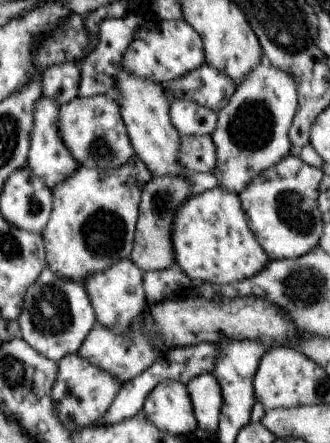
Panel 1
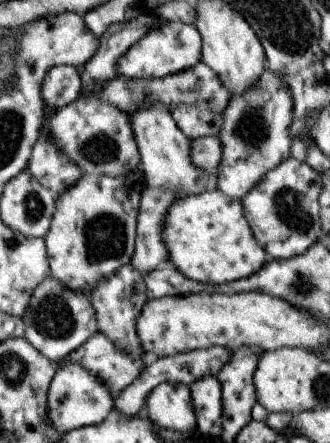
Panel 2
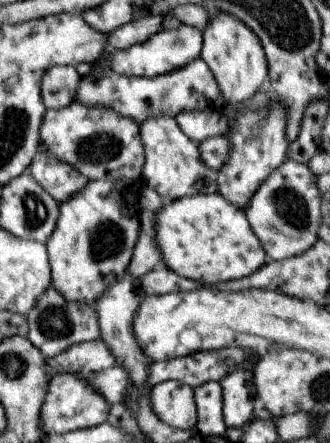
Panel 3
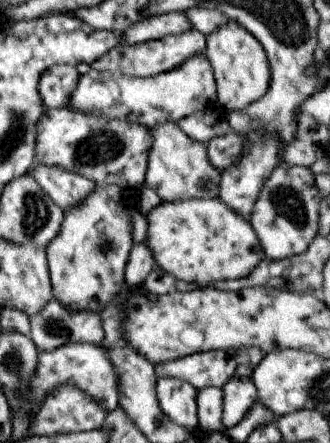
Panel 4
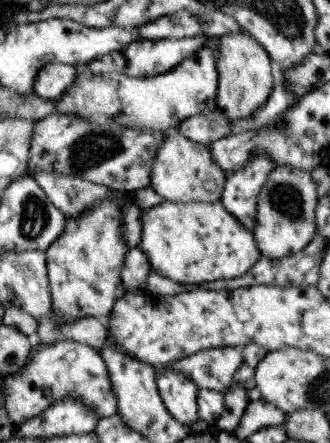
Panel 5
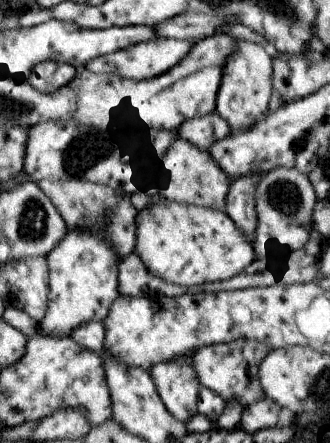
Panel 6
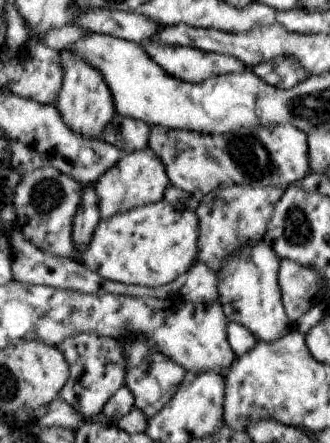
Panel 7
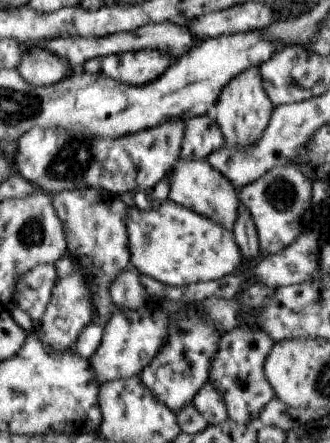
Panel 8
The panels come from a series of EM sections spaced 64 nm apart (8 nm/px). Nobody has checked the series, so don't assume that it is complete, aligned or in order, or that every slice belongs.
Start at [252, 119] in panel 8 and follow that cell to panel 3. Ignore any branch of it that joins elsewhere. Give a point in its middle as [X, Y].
[232, 50]

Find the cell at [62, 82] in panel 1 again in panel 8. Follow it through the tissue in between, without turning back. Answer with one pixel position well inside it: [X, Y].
[38, 66]

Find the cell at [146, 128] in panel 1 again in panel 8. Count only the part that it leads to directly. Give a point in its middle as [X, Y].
[194, 184]

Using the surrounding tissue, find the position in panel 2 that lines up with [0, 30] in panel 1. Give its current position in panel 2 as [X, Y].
[0, 30]

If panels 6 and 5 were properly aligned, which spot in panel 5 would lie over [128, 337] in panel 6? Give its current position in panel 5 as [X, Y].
[128, 337]

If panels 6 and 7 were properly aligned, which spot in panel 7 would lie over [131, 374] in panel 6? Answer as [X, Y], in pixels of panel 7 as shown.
[198, 374]

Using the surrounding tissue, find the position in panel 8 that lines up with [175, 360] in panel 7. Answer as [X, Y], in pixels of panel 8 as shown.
[154, 360]

